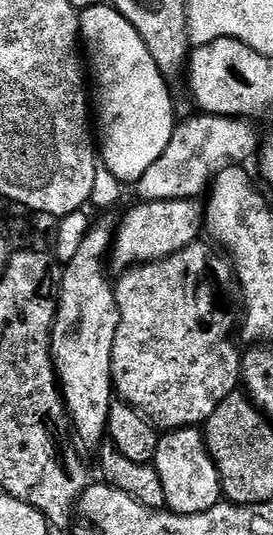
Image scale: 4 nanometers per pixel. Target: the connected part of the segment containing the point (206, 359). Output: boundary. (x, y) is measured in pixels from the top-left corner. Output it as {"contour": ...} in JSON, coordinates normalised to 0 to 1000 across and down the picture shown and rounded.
{"contour":[[[751,450],[707,452],[689,464],[645,471],[582,490],[527,490],[516,497],[491,497],[458,507],[447,520],[425,527],[425,555],[432,559],[432,611],[425,613],[425,636],[410,643],[410,680],[403,682],[403,710],[429,742],[443,750],[495,759],[527,779],[546,785],[568,800],[593,807],[626,804],[674,804],[685,800],[725,800],[755,791],[791,770],[791,763],[842,736],[875,727],[886,705],[886,662],[857,649],[842,634],[842,622],[861,622],[864,594],[828,581],[828,564],[872,564],[879,557],[879,536],[872,521],[850,503],[846,492],[824,480],[795,482],[769,475],[769,467],[747,456]]]}

